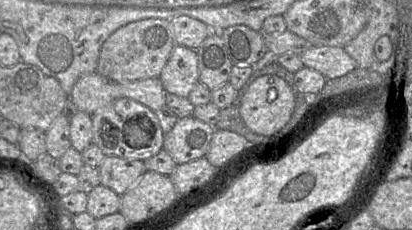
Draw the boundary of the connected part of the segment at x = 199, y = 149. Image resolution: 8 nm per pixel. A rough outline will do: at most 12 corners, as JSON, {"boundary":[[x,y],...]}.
{"boundary":[[188,116],[164,134],[176,165],[205,157],[215,127]]}

